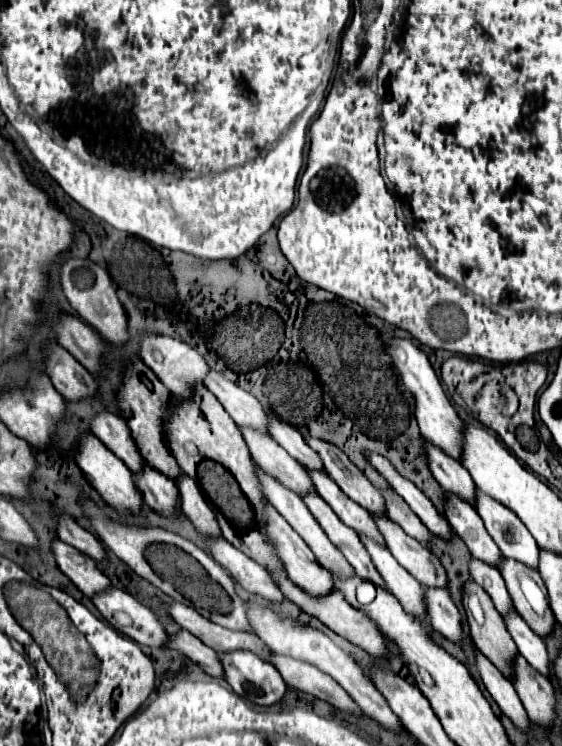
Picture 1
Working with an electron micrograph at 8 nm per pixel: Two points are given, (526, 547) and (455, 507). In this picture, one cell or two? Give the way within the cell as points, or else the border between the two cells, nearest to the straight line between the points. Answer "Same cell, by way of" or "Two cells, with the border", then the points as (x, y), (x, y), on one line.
Two cells, with the border (475, 507), (476, 512), (478, 512), (483, 520), (488, 534), (492, 536), (505, 557)

